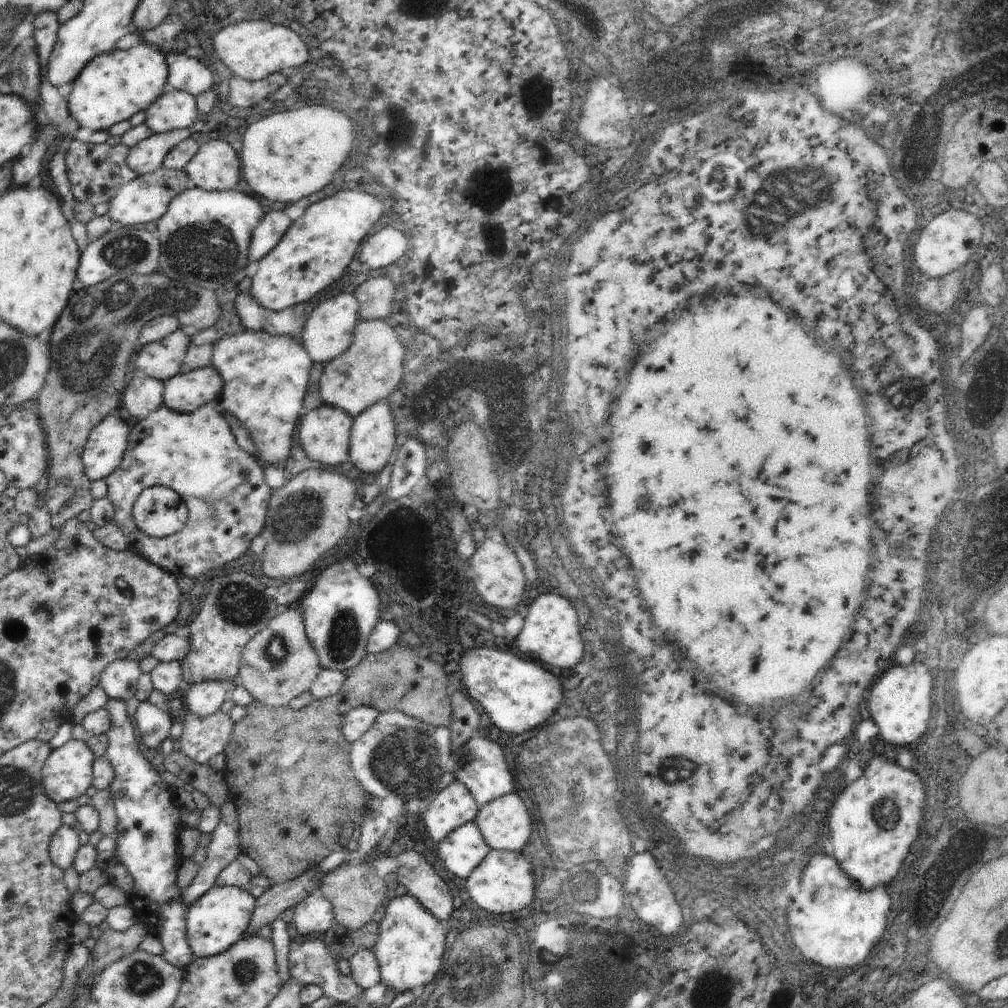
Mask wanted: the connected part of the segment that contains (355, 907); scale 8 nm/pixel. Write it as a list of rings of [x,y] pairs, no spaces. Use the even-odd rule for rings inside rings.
[[[353,862],[341,864],[337,869],[326,874],[321,885],[312,892],[316,897],[327,898],[333,904],[334,923],[349,928],[351,931],[366,926],[380,908],[386,894],[386,882],[376,874],[372,863]]]

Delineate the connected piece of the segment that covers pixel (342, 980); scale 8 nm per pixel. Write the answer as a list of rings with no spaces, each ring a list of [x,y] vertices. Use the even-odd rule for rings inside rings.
[[[322,938],[305,943],[295,943],[290,945],[289,969],[291,978],[304,985],[318,985],[322,987],[324,996],[335,1000],[337,1003],[353,1003],[357,996],[363,994],[365,990],[356,984],[351,976],[344,976],[337,967],[337,962],[326,948]]]

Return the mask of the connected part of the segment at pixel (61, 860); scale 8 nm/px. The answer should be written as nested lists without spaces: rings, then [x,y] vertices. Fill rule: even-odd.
[[[63,824],[53,834],[49,842],[49,855],[58,868],[66,870],[73,866],[76,853],[81,847],[78,842],[79,831],[76,827],[72,828]]]

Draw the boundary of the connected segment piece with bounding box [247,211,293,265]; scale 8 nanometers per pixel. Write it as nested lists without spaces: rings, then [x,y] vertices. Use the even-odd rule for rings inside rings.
[[[282,211],[265,214],[252,233],[247,265],[262,260],[282,240],[292,223]]]

